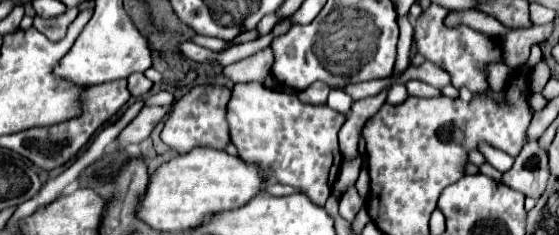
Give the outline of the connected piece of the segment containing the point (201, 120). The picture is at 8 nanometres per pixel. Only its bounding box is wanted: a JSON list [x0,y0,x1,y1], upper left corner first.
[162,85,231,153]

